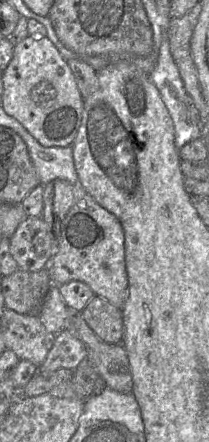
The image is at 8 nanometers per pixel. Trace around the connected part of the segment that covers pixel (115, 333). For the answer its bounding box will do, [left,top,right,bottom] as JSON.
[81,295,123,344]

